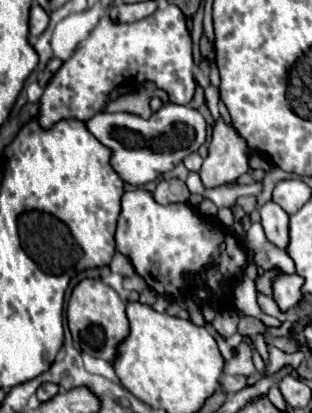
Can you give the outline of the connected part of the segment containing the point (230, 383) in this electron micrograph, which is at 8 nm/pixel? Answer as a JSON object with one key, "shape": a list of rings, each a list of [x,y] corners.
{"shape":[[[224,375],[222,377],[222,389],[230,391],[230,393],[238,393],[240,389],[246,387],[248,377],[246,375]]]}

